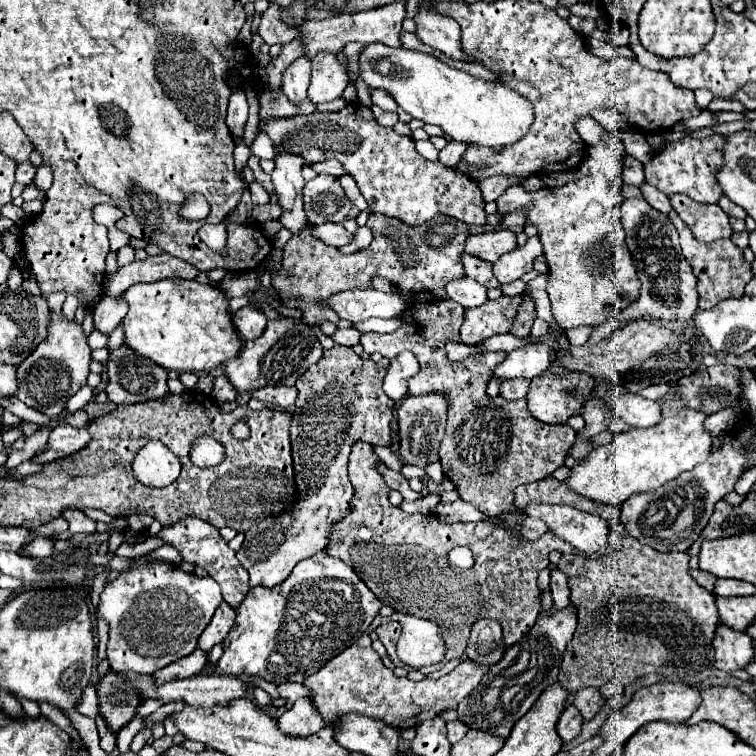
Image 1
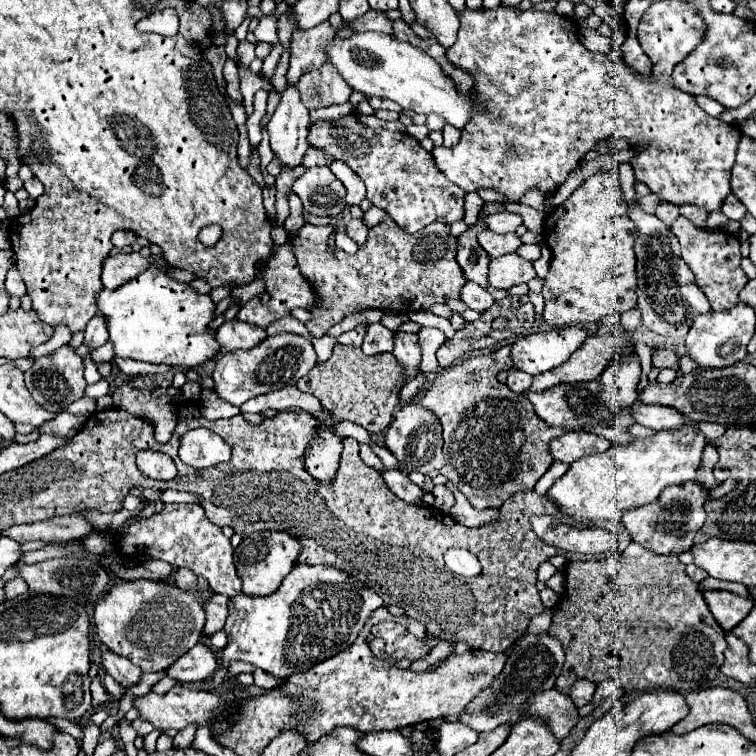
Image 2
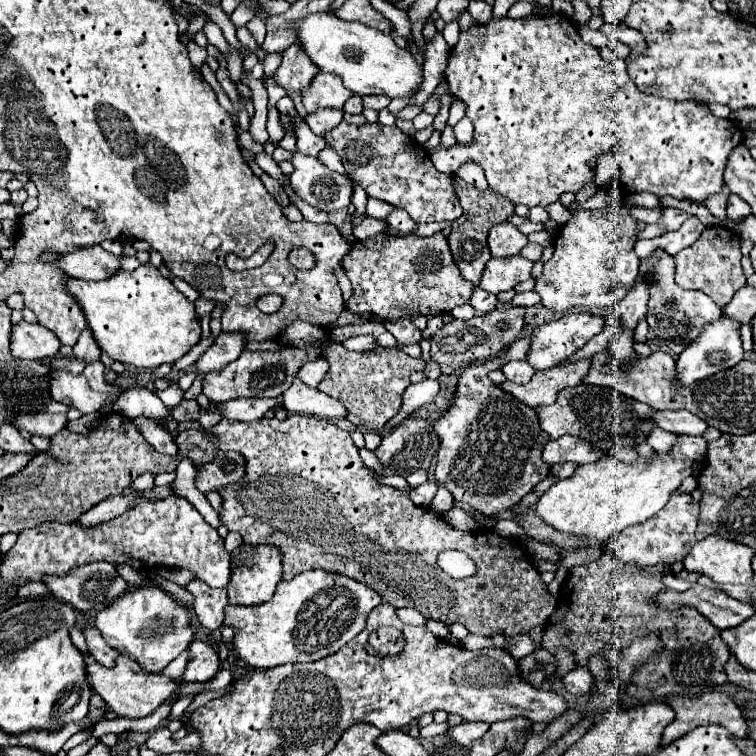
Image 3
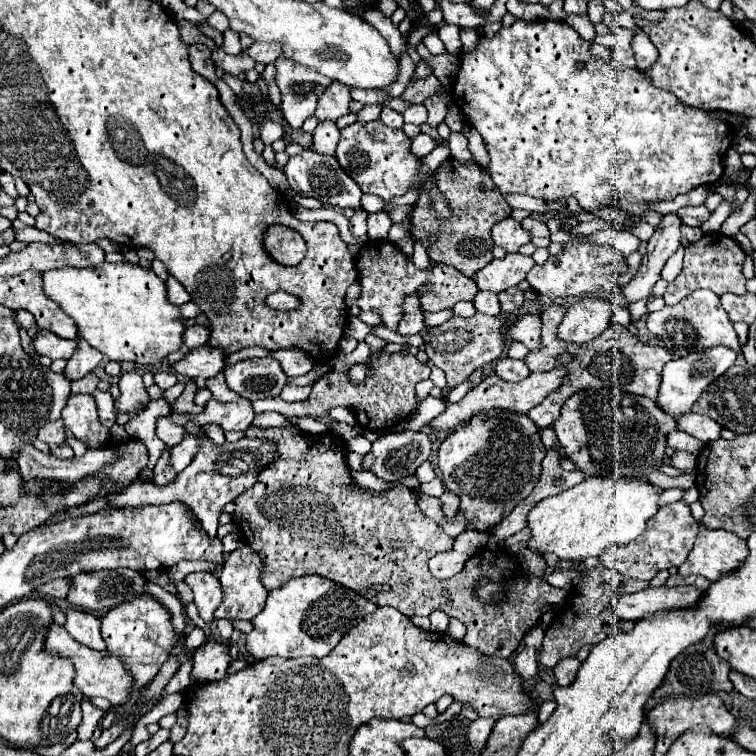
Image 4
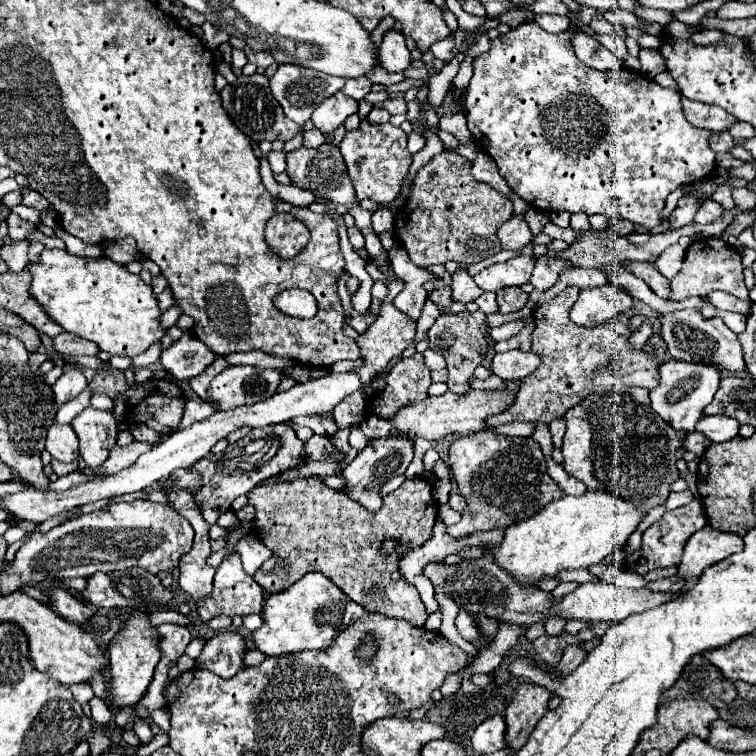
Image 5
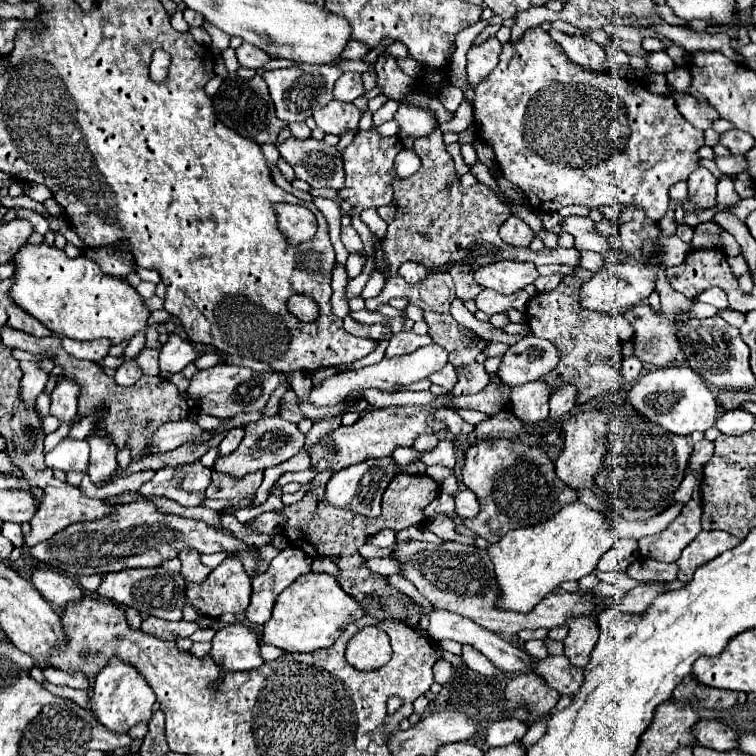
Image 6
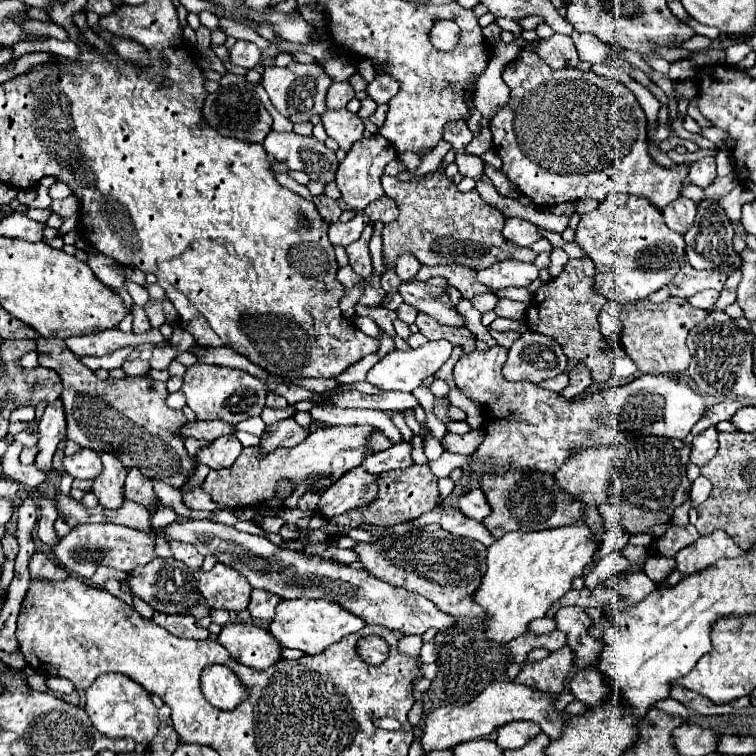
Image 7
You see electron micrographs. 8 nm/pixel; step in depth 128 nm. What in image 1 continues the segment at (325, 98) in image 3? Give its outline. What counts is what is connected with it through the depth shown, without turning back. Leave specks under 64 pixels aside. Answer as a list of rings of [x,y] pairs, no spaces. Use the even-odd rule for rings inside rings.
[[[324,52],[324,56],[316,56],[312,60],[312,78],[308,88],[308,100],[314,104],[332,102],[342,96],[348,86],[348,74],[340,66],[334,54]]]

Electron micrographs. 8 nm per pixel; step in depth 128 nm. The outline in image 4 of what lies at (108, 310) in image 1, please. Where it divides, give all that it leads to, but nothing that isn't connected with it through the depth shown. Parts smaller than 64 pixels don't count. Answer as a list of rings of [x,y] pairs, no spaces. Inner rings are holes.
[[[78,340],[78,352],[76,356],[72,356],[64,368],[64,376],[70,380],[70,382],[76,382],[80,378],[84,378],[88,372],[92,372],[92,368],[96,364],[100,364],[102,360],[102,352],[96,352],[86,340]]]

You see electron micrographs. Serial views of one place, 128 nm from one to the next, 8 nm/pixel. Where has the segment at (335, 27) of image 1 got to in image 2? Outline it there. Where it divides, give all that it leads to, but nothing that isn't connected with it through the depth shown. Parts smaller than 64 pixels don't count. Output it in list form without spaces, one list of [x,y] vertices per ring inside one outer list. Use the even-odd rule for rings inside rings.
[[[370,10],[368,16],[362,16],[360,22],[352,22],[350,24],[352,30],[356,32],[366,32],[366,30],[376,30],[376,32],[384,32],[384,34],[392,34],[392,20],[388,20],[384,16],[384,12],[378,10]],[[330,22],[318,24],[308,32],[292,34],[290,66],[286,72],[288,84],[296,84],[304,72],[316,70],[320,64],[324,64],[324,46],[332,36],[336,36],[336,30],[330,26]]]

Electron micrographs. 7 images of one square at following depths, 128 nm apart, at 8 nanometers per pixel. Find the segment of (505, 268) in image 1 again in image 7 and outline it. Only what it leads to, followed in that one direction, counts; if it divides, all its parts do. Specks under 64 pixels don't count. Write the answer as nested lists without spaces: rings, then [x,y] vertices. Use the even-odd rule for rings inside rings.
[[[502,260],[478,272],[478,282],[486,284],[494,292],[508,286],[526,288],[536,278],[538,278],[538,268],[534,264],[526,264],[518,260]]]

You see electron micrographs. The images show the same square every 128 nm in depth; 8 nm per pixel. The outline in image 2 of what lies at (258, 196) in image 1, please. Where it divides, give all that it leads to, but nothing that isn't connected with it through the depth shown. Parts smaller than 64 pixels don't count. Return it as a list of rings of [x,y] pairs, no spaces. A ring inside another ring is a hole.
[[[252,148],[252,154],[250,154],[250,164],[248,164],[248,174],[258,180],[260,186],[264,186],[264,178],[262,178],[262,170],[260,170],[260,154],[258,154],[258,148]]]

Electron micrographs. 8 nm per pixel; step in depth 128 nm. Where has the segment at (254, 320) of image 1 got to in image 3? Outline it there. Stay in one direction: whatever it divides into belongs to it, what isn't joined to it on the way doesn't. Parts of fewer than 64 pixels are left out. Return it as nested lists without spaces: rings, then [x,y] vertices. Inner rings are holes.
[[[220,334],[218,342],[214,342],[194,364],[198,372],[208,374],[214,370],[222,370],[226,364],[230,364],[232,360],[236,360],[242,350],[244,350],[244,336],[240,334]]]

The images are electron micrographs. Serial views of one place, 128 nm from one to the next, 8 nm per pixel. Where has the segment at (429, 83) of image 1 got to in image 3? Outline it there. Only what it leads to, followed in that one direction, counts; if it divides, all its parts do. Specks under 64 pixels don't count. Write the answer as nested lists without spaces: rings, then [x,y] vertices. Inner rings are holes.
[[[318,12],[294,20],[290,28],[296,32],[296,44],[318,70],[340,76],[344,86],[354,94],[386,94],[396,98],[412,94],[412,90],[418,90],[422,84],[422,68],[412,54],[398,48],[390,36],[362,22],[348,22],[332,12]],[[464,117],[454,126],[456,140],[460,144],[470,144],[474,136],[474,126],[468,117]]]

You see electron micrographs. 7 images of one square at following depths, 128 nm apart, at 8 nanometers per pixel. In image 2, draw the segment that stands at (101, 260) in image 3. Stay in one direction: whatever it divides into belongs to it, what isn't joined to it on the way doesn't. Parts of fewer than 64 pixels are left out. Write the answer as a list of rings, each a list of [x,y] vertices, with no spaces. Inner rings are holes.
[[[118,254],[118,256],[106,256],[102,262],[102,284],[110,290],[118,288],[120,284],[132,280],[132,276],[138,276],[148,268],[148,258],[142,258],[140,254]]]

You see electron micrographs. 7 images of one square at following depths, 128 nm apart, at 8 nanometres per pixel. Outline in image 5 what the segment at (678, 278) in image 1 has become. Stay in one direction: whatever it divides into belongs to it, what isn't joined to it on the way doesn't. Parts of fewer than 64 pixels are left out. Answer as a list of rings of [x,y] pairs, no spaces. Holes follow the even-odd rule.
[[[678,310],[660,316],[660,334],[668,344],[668,354],[676,360],[716,364],[716,368],[726,374],[740,374],[746,370],[738,336],[722,322],[722,318],[704,318],[698,310]]]

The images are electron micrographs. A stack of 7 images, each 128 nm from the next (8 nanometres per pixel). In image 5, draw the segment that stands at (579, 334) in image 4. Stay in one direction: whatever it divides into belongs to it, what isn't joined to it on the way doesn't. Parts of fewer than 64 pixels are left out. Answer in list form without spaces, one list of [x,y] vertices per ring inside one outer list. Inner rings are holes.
[[[606,284],[606,286],[586,288],[580,290],[580,296],[570,310],[570,318],[580,326],[592,328],[616,314],[630,310],[632,304],[634,298],[628,294],[628,290],[620,286]]]

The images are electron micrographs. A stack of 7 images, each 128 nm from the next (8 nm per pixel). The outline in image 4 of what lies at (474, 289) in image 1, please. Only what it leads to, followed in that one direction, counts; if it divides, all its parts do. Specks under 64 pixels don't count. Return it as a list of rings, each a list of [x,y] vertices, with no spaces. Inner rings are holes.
[[[478,292],[472,302],[474,302],[476,310],[482,314],[488,314],[488,316],[500,314],[500,302],[494,292]]]

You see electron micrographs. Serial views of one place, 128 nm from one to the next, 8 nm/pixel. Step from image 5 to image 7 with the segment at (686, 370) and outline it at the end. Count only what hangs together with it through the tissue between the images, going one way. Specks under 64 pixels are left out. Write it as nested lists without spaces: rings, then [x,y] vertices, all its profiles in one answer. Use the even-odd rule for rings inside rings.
[[[492,346],[488,350],[474,348],[462,354],[454,366],[454,384],[466,398],[476,402],[486,416],[484,446],[472,456],[444,452],[438,462],[430,462],[438,478],[448,476],[454,468],[476,462],[498,470],[540,470],[554,474],[572,454],[590,446],[618,446],[624,438],[632,440],[640,430],[646,436],[666,436],[684,440],[692,426],[706,410],[700,394],[694,394],[686,384],[672,376],[644,374],[630,384],[600,390],[576,400],[566,400],[562,394],[540,388],[528,382],[508,382],[502,376],[506,348]]]

